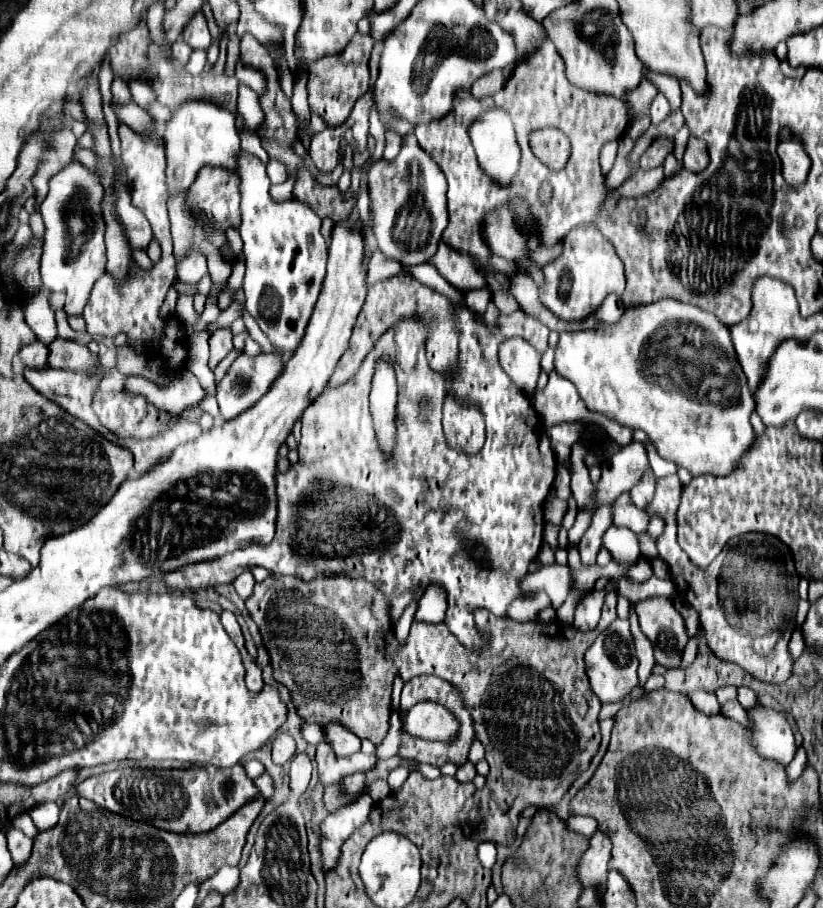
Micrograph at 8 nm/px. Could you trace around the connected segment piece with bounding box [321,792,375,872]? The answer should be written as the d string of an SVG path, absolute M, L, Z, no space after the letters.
M363 792L363 798L343 804L337 812L329 814L321 824L321 852L323 852L323 870L337 866L339 850L343 840L347 840L361 824L367 822L367 816L373 808L373 798Z

